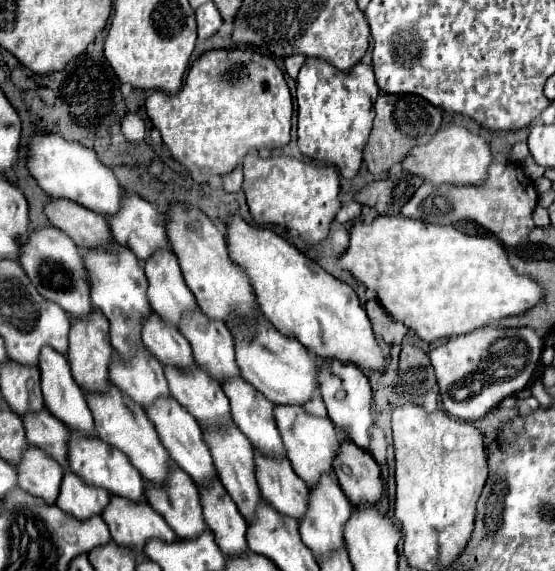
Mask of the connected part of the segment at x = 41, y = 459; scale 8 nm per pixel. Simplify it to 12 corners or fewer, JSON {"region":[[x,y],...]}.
{"region":[[30,444],[16,472],[18,486],[56,502],[62,468]]}

